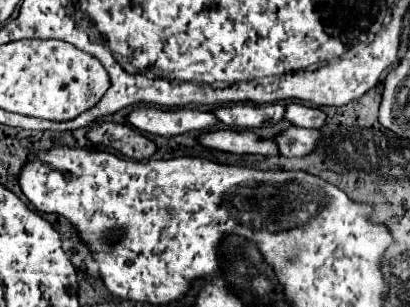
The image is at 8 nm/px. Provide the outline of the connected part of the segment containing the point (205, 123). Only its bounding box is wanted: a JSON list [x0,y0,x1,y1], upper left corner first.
[125,106,217,136]

